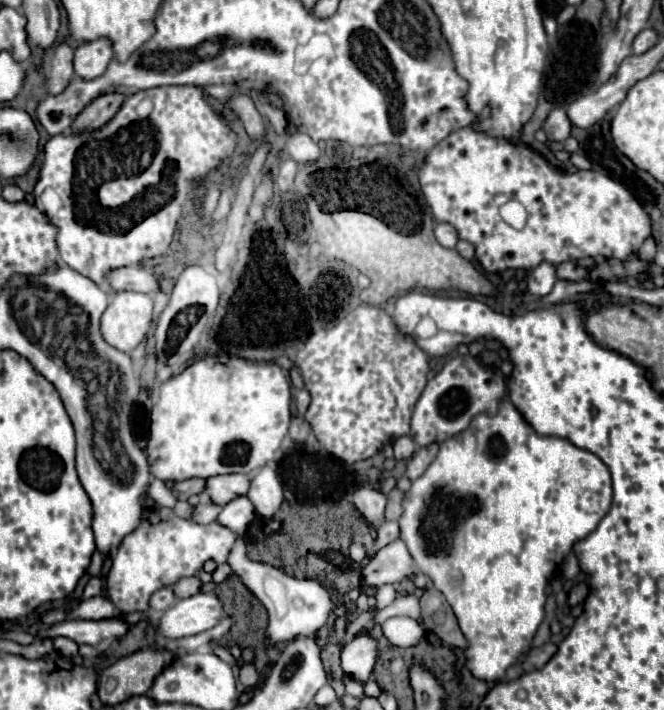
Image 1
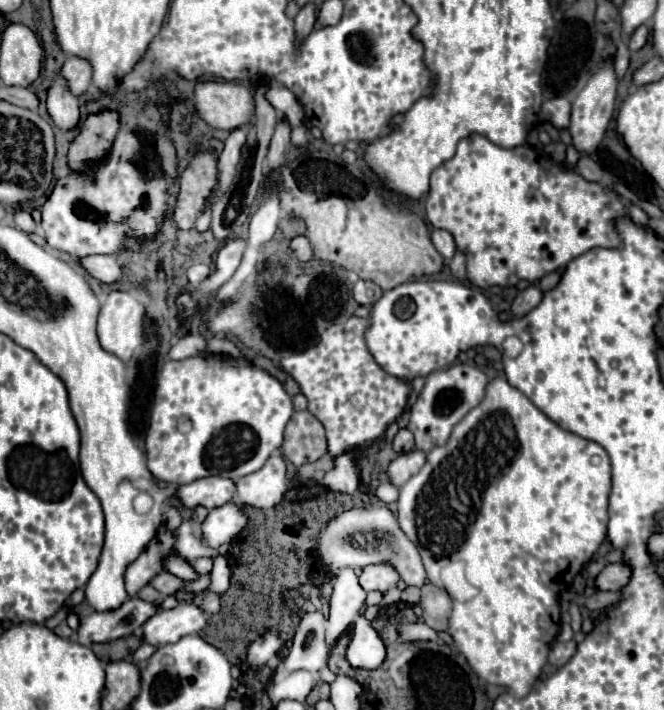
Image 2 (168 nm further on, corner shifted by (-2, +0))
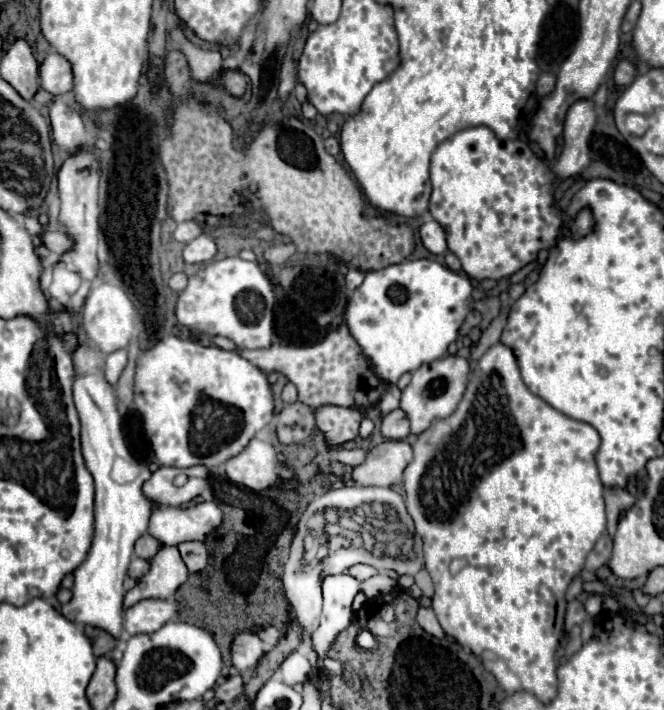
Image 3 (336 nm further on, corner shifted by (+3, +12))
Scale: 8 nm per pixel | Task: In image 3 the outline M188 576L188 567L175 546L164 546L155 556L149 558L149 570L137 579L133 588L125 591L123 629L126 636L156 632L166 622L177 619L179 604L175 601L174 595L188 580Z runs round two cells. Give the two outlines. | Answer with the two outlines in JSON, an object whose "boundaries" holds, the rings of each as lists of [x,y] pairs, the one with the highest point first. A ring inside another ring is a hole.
{"boundaries":[[[[164,546],[149,558],[149,570],[136,585],[125,591],[124,607],[128,608],[142,600],[174,598],[175,592],[188,580],[188,567],[184,564],[177,547]]],[[[174,598],[142,600],[125,608],[123,629],[126,636],[149,634],[159,630],[166,622],[177,619],[178,615],[179,604]]]]}

